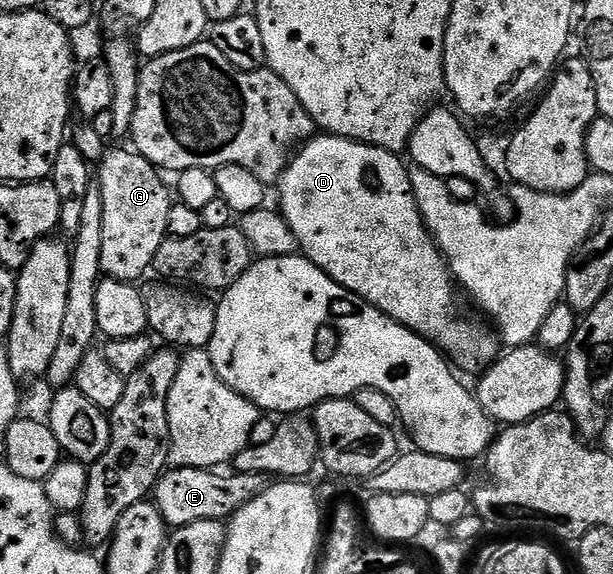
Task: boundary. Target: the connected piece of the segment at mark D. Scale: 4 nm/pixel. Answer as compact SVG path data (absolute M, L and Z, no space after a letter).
M314 134L294 154L281 174L281 216L287 225L291 225L300 254L327 273L340 287L346 287L351 294L358 295L384 315L390 315L399 325L422 335L427 342L444 352L462 372L484 372L498 358L498 336L488 326L480 327L457 316L458 288L437 249L436 241L425 228L415 201L409 167L401 158L396 151L379 149L347 137Z

